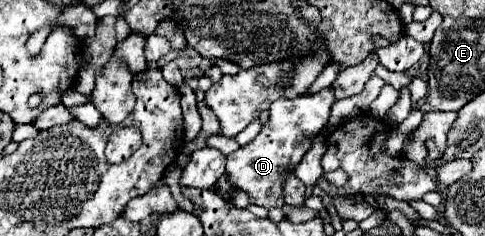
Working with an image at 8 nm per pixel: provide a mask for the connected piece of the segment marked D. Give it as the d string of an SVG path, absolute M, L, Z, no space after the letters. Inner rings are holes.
M323 89L317 95L301 95L301 99L277 99L271 105L271 117L263 125L261 133L247 145L239 147L227 157L225 175L233 189L245 191L253 205L265 209L283 207L283 183L287 173L303 159L311 149L317 133L327 125L333 105L333 89Z

